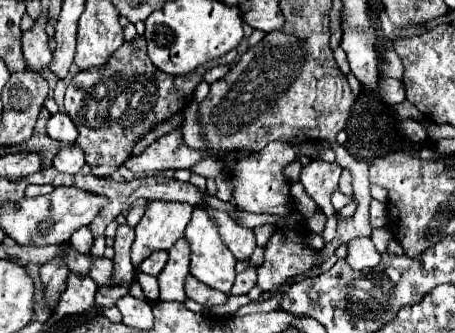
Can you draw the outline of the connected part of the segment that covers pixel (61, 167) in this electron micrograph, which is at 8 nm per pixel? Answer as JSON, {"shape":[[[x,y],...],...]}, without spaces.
{"shape":[[[77,144],[63,146],[53,159],[53,166],[59,172],[67,174],[77,174],[83,164],[85,164],[85,154]]]}

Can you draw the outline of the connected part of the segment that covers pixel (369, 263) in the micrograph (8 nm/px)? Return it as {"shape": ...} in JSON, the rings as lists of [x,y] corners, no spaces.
{"shape":[[[355,238],[349,242],[347,262],[355,270],[375,268],[381,260],[381,254],[375,250],[375,244],[369,238]]]}

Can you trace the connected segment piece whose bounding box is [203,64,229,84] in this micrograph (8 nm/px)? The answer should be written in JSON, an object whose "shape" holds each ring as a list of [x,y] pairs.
{"shape":[[[221,64],[221,66],[213,66],[213,68],[209,68],[209,70],[205,72],[203,80],[205,80],[207,84],[209,84],[209,82],[215,82],[215,80],[223,78],[223,76],[227,74],[227,70],[229,70],[229,66],[225,66],[225,64]]]}

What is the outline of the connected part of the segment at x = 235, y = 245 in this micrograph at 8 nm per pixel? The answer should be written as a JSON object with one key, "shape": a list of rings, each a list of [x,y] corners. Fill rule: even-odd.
{"shape":[[[207,208],[209,216],[213,216],[219,224],[219,234],[225,242],[225,246],[231,250],[231,254],[237,260],[249,260],[253,250],[255,250],[255,236],[253,230],[243,228],[239,224],[235,224],[227,212],[221,212],[215,208]]]}

